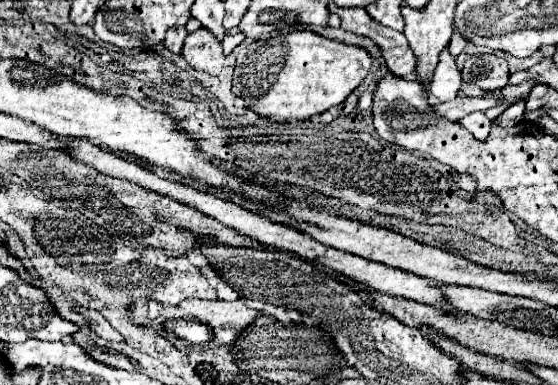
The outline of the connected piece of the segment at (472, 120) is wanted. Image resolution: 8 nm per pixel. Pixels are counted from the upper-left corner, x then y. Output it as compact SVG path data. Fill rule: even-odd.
M472 112L466 118L460 120L460 124L472 132L476 140L486 140L490 134L490 120L484 116L484 112Z

